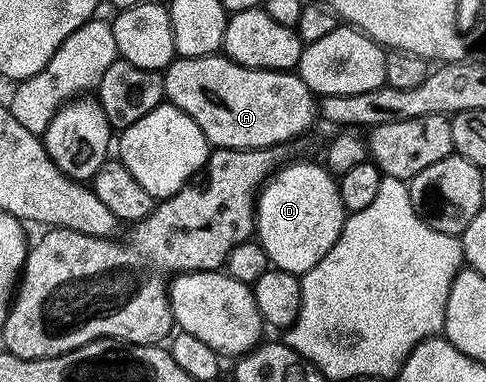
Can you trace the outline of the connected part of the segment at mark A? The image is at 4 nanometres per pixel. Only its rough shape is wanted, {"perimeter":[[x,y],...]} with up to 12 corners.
{"perimeter":[[215,53],[165,68],[213,148],[284,145],[318,119],[294,71]]}

